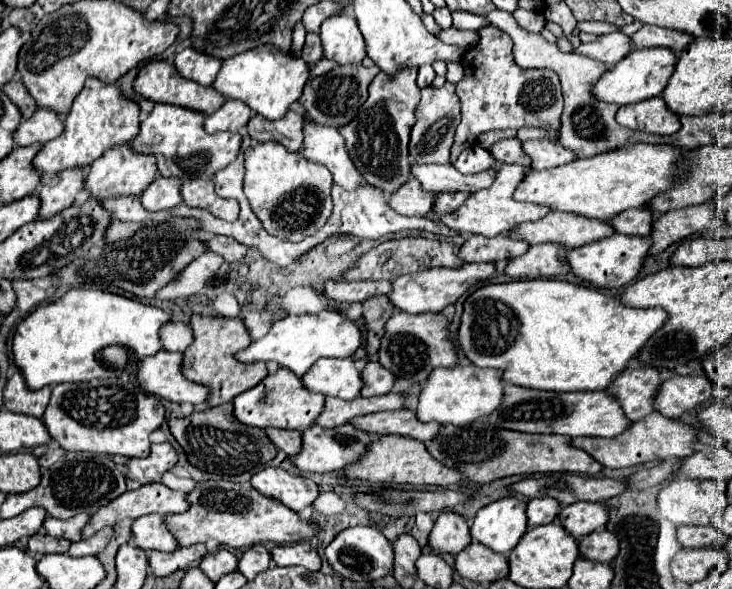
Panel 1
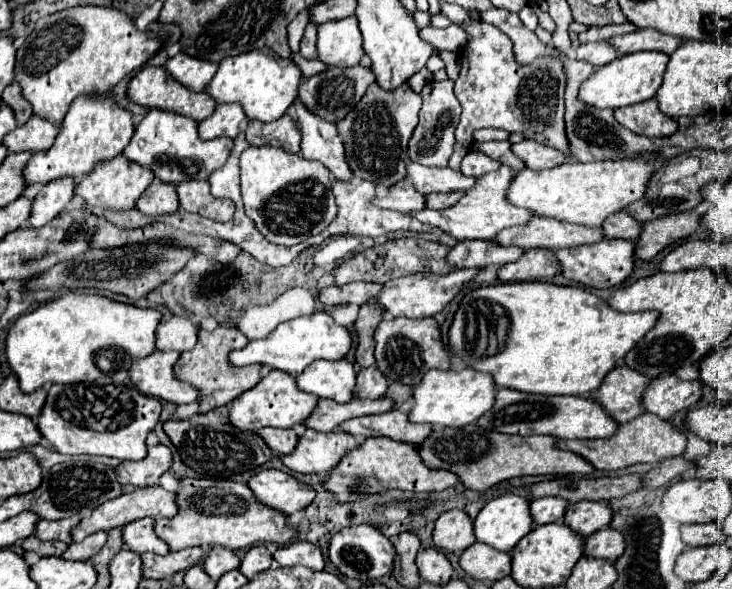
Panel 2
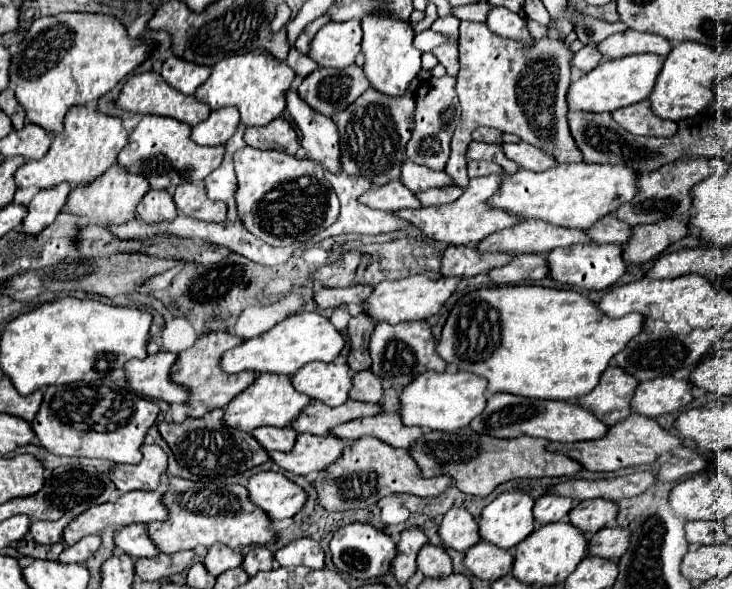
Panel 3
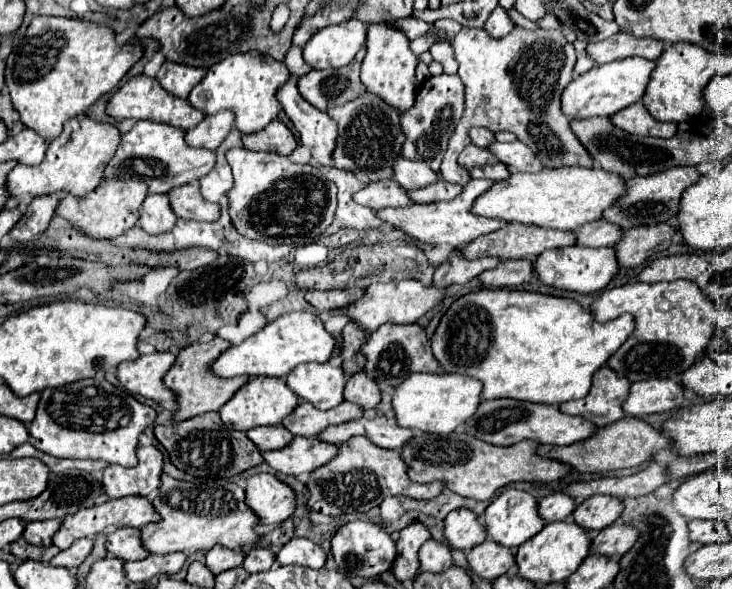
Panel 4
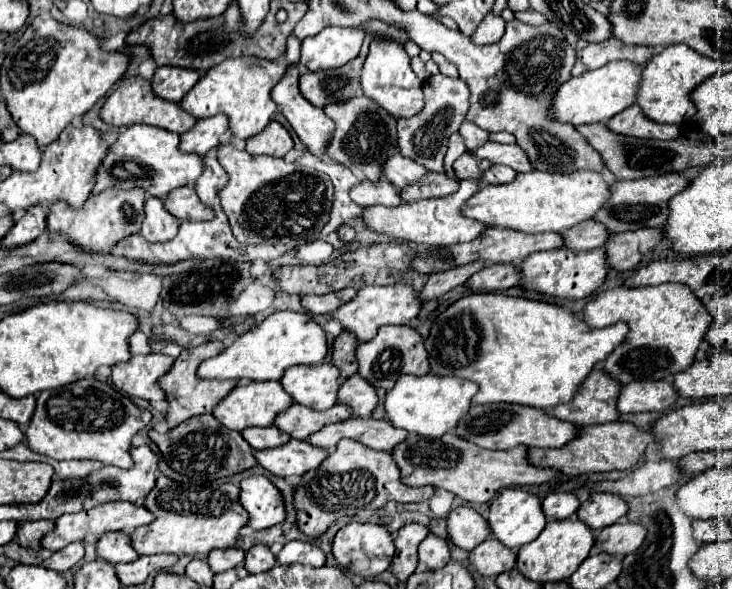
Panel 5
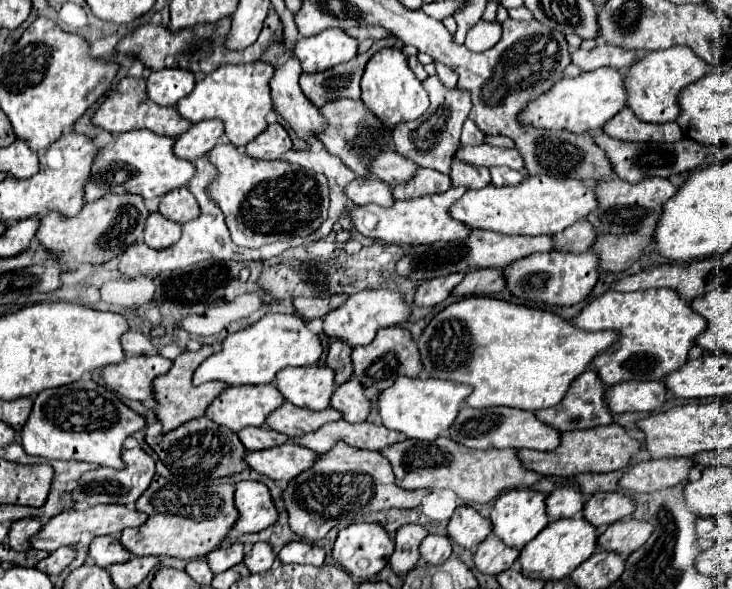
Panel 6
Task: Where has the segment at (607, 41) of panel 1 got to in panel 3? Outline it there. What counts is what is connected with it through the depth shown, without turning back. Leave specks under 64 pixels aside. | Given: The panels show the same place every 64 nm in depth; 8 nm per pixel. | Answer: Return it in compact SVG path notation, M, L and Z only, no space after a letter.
M584 46L582 50L578 50L572 58L572 64L582 70L582 72L590 72L594 70L600 62L604 62L606 58L600 54L600 50L596 50L596 46Z

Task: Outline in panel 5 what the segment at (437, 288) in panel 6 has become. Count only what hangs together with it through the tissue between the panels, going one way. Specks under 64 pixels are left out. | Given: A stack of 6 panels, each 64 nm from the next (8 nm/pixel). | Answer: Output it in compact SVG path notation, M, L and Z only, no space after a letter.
M470 262L468 266L458 266L458 268L452 268L452 270L442 270L442 272L430 274L426 286L420 292L420 298L424 302L438 300L442 294L446 294L448 290L452 290L454 286L464 284L472 274L480 272L484 266L486 266L484 262Z

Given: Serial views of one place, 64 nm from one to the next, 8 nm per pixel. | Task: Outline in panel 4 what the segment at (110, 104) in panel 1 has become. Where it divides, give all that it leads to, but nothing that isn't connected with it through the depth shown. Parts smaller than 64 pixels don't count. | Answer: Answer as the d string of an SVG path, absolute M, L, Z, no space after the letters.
M88 114L70 118L68 122L64 122L62 134L50 142L40 166L18 164L8 174L10 196L18 196L24 192L32 196L40 196L40 194L52 194L58 190L84 196L88 190L94 190L102 180L104 166L108 166L108 158L112 158L112 154L116 154L116 146L120 146L120 136L122 132L118 130L116 124L98 122Z

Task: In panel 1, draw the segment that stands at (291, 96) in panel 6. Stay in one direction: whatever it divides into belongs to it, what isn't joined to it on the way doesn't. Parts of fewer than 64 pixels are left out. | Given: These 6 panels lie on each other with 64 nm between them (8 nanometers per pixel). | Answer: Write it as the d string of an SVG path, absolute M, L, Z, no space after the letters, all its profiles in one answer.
M306 116L304 126L304 150L302 154L316 164L322 164L334 176L334 182L346 190L356 190L364 186L362 174L356 170L348 156L342 134L330 126L316 126Z

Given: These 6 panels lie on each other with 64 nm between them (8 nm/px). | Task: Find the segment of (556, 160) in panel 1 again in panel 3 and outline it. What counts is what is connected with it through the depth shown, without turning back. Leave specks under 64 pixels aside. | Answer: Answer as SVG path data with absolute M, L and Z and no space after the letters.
M522 140L516 142L516 144L502 144L502 150L520 168L532 170L532 172L542 172L542 170L548 170L548 168L552 168L552 166L558 164L556 158L544 154L536 146L528 144L528 142L522 142Z

